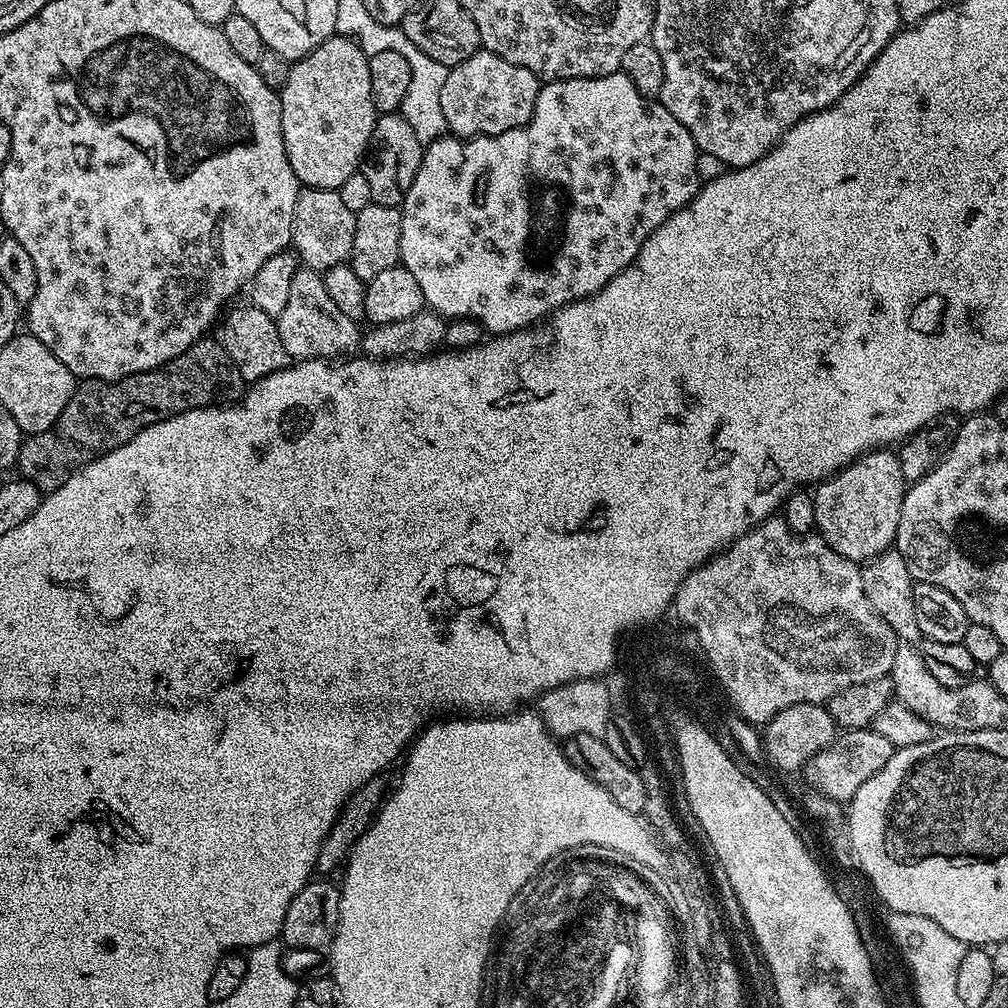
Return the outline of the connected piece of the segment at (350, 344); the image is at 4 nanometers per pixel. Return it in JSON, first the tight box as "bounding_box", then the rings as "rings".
{"bounding_box":[275,267,362,360],"rings":[[[297,267],[290,282],[290,296],[286,308],[275,317],[282,346],[286,346],[289,357],[301,360],[319,360],[321,358],[344,358],[355,353],[360,347],[362,332],[357,321],[346,318],[338,306],[334,306],[321,273],[313,268]]]}

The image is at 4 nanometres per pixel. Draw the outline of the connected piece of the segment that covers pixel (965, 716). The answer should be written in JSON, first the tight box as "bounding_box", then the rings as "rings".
{"bounding_box":[890,647,998,732],"rings":[[[897,647],[890,677],[895,699],[910,709],[915,709],[916,700],[920,700],[918,713],[933,727],[940,726],[939,729],[953,731],[955,726],[958,726],[958,732],[969,732],[978,730],[978,726],[985,726],[990,722],[988,712],[996,702],[996,695],[998,695],[996,688],[987,681],[980,682],[978,678],[960,688],[942,686],[942,682],[935,680],[934,674],[930,674],[930,670],[924,668],[919,647]]]}

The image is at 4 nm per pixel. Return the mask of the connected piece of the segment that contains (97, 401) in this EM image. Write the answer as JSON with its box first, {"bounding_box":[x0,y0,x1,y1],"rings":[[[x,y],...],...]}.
{"bounding_box":[18,339,246,493],"rings":[[[207,339],[197,340],[170,362],[152,368],[148,372],[130,374],[123,376],[120,380],[85,379],[77,383],[70,402],[66,402],[66,410],[58,414],[58,422],[54,422],[50,430],[31,433],[21,444],[18,461],[19,475],[29,480],[34,486],[38,486],[41,493],[53,492],[58,490],[58,486],[65,484],[75,472],[85,468],[90,461],[122,446],[146,426],[169,420],[195,408],[207,408],[217,402],[239,401],[246,391],[246,381],[242,378],[238,366],[234,366],[230,354],[226,354],[223,343],[219,339]]]}

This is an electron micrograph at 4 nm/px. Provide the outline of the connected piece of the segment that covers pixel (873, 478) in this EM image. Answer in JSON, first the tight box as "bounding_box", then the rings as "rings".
{"bounding_box":[812,450,906,560],"rings":[[[892,450],[866,452],[836,475],[815,485],[812,498],[815,531],[847,560],[873,560],[896,543],[905,491],[906,481],[899,455]]]}

